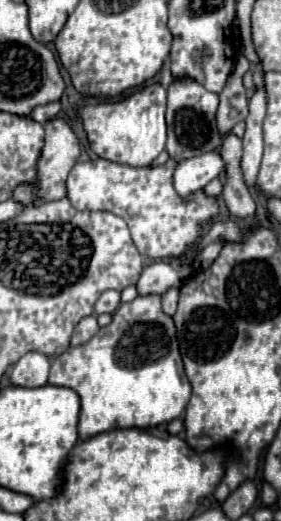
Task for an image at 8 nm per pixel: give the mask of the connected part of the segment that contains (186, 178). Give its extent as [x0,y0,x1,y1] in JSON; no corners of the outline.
[173,152,225,196]

